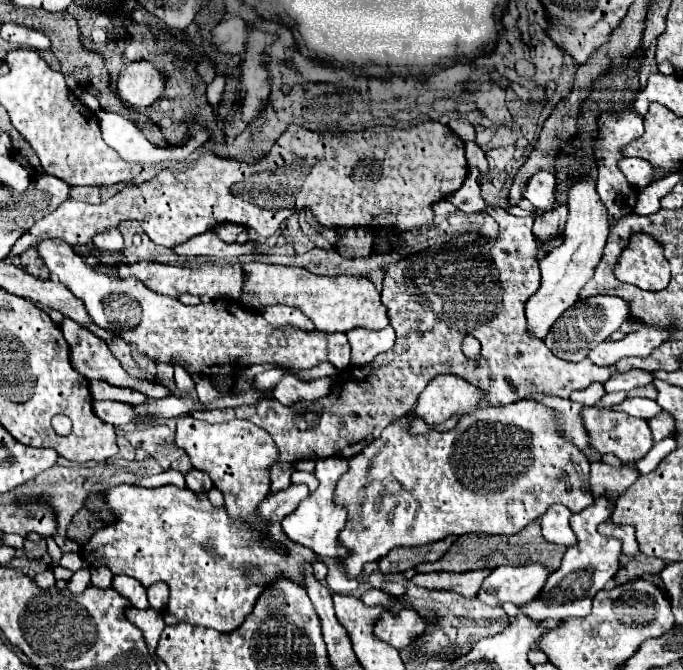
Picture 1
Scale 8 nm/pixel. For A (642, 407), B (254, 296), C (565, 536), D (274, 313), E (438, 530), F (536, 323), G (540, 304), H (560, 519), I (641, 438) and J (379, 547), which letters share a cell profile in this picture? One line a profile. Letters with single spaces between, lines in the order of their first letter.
A
B
C H
D
E J
F G
I

